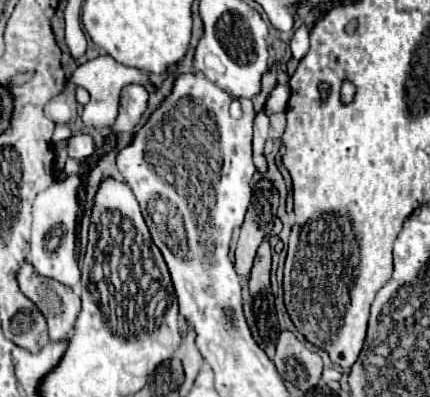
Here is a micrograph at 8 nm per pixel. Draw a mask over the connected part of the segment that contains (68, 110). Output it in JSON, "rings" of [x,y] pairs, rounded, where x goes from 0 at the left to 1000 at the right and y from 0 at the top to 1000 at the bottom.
{"rings":[[[156,207],[151,227],[109,262],[105,287],[114,302],[123,302],[128,312],[170,312],[174,307],[174,297],[179,297],[174,227],[179,227],[179,217],[170,207]]]}

